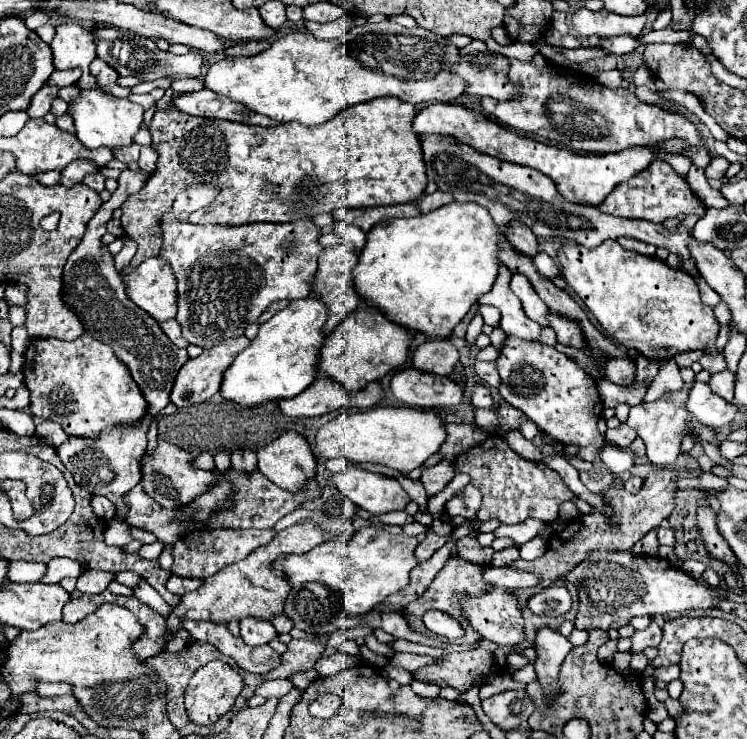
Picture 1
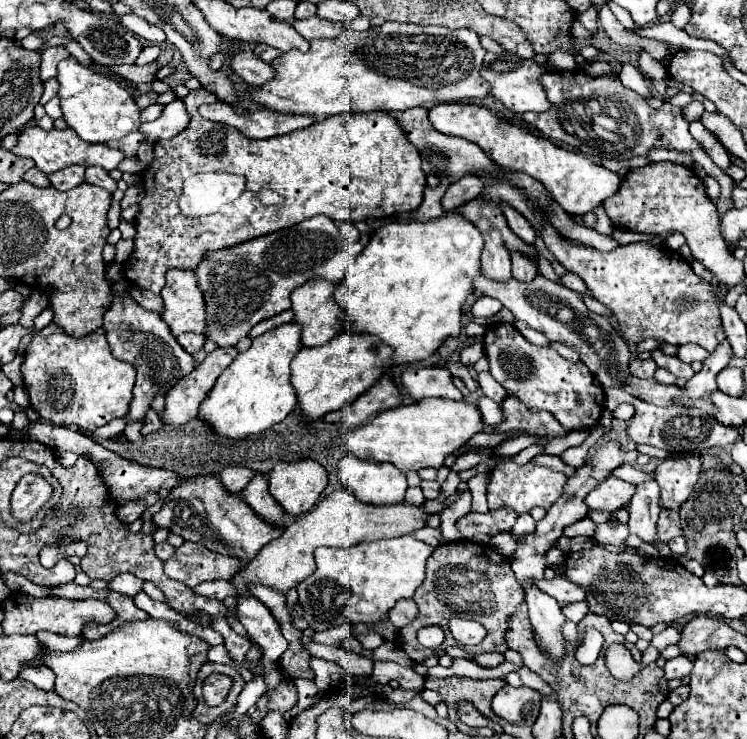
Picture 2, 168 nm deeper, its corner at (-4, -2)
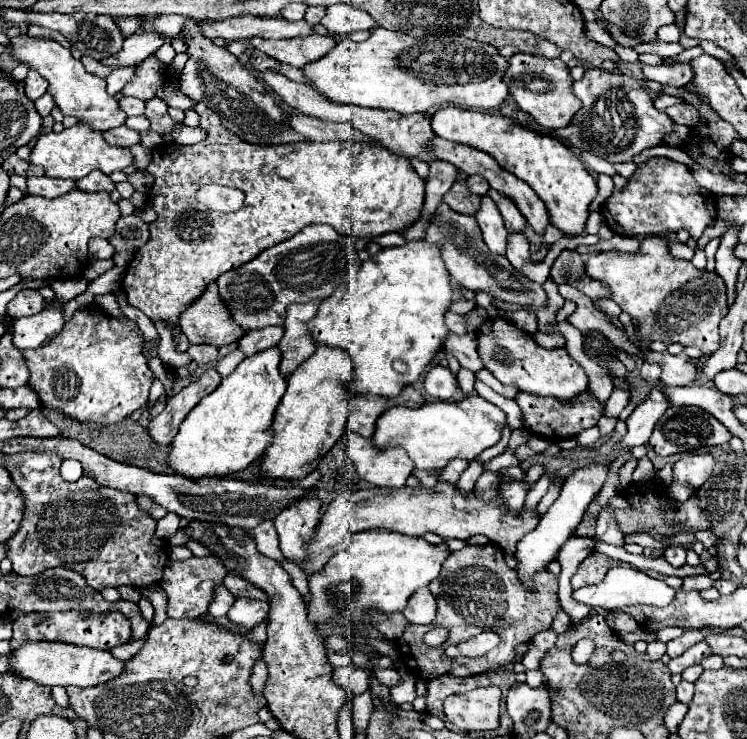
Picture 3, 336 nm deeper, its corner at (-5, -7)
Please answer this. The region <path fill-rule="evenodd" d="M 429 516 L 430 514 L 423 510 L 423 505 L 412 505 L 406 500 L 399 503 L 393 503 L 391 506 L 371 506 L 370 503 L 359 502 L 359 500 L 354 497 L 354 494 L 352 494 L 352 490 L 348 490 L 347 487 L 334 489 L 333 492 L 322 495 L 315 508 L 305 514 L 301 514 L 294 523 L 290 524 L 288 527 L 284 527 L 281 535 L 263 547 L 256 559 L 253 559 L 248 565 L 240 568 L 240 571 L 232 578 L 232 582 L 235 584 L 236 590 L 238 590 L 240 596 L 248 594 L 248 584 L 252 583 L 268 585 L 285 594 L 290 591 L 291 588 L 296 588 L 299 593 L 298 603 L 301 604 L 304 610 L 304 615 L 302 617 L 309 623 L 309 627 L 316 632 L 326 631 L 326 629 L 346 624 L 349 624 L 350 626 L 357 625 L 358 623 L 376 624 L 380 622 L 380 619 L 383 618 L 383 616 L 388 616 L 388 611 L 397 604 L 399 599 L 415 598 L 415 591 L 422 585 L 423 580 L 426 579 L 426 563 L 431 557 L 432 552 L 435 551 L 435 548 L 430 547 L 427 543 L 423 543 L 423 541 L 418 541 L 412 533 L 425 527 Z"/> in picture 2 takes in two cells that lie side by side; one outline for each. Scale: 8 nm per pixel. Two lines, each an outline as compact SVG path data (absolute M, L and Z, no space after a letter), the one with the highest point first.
M347 487L334 489L322 495L315 508L284 527L281 535L263 547L256 559L240 568L232 582L240 596L248 594L248 584L252 583L268 585L286 594L314 573L314 552L318 547L347 549L356 543L402 537L425 527L429 516L423 505L412 505L406 500L391 506L371 506L370 503L359 502Z
M413 534L356 543L347 549L318 547L314 552L316 562L314 573L296 587L299 593L298 603L304 610L302 617L316 632L346 624L354 626L358 623L376 624L380 622L383 616L388 616L388 611L397 604L399 599L415 598L415 591L426 579L426 563L433 551L435 548L423 543L423 541L418 541Z

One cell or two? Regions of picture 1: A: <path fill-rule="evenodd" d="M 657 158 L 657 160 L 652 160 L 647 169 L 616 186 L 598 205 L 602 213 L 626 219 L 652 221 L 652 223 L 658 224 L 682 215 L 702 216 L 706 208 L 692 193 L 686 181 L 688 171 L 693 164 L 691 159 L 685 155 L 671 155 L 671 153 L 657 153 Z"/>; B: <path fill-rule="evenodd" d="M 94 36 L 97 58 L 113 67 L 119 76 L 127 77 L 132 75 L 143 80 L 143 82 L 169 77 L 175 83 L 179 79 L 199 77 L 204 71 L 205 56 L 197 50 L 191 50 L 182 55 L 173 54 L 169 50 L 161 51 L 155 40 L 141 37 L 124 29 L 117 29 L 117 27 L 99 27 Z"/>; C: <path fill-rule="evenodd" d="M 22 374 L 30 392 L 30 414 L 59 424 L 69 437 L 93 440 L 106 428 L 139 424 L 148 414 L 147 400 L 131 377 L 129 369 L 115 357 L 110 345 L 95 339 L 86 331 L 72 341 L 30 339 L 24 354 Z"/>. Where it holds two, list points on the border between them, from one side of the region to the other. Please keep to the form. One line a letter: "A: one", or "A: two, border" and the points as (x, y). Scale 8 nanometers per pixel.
A: two, border (658, 159), (660, 158), (667, 162), (685, 179)
B: one
C: one

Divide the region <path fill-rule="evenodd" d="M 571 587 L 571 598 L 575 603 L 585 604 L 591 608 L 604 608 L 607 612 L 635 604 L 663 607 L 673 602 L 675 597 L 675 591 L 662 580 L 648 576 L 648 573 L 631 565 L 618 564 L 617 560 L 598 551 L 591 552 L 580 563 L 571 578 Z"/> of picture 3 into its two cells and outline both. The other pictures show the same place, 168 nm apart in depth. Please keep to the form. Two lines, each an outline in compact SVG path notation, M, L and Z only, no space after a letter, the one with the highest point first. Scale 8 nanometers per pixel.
M591 552L571 578L571 587L578 589L586 585L598 585L604 581L604 577L610 568L618 565L618 561L601 552Z
M618 564L610 568L604 581L598 585L586 585L578 589L573 589L571 598L575 603L585 604L591 608L604 608L607 612L620 610L629 605L648 605L663 607L673 602L675 591L655 577L648 576L648 573L627 564Z

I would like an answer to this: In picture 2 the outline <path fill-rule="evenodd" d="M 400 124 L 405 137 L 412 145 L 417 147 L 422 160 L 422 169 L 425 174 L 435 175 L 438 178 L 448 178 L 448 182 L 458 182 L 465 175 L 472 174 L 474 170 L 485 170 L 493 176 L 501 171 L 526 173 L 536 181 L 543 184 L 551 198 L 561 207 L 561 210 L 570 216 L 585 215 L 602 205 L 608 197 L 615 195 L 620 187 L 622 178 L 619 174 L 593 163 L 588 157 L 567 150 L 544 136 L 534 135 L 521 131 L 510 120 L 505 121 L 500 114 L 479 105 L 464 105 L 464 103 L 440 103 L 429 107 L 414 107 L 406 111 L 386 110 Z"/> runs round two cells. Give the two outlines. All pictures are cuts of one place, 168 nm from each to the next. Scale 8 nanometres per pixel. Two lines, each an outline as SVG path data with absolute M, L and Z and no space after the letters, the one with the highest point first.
M440 103L434 105L433 108L428 110L429 121L431 126L437 131L440 131L443 135L461 137L467 139L471 143L479 145L479 148L483 150L485 154L500 167L501 171L507 172L520 172L526 173L530 177L533 177L536 181L543 184L547 192L551 194L551 198L555 203L561 207L561 210L568 213L570 216L585 215L594 211L598 205L602 205L608 197L615 195L620 187L622 178L619 174L602 167L601 164L593 163L588 157L574 153L574 151L567 150L564 146L558 145L552 140L546 139L544 136L534 135L533 133L527 133L527 131L521 131L517 125L513 125L510 120L505 121L500 114L487 109L487 107L481 107L479 105L464 105L464 103Z
M414 107L406 109L406 111L386 110L386 113L400 124L401 130L410 143L417 147L425 174L448 178L448 182L458 182L458 179L472 174L474 170L485 170L493 176L501 173L500 167L489 159L479 145L461 137L443 135L440 131L435 130L429 121L428 110L429 107Z

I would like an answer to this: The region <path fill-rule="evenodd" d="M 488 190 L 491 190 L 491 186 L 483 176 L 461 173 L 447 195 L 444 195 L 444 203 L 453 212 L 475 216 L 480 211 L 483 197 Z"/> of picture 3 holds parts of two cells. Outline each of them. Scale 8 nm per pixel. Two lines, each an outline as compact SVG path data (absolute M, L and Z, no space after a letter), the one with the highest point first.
M465 173L459 174L459 179L452 185L447 195L444 195L444 203L453 211L467 216L475 216L480 211L483 197L472 195L467 190Z
M467 175L466 186L467 190L470 191L472 195L481 197L487 195L488 190L491 190L488 181L480 175Z

